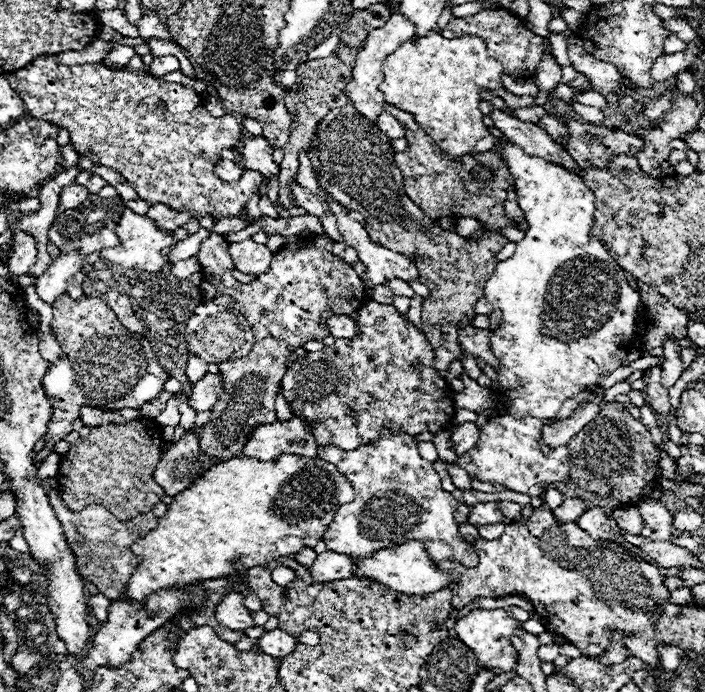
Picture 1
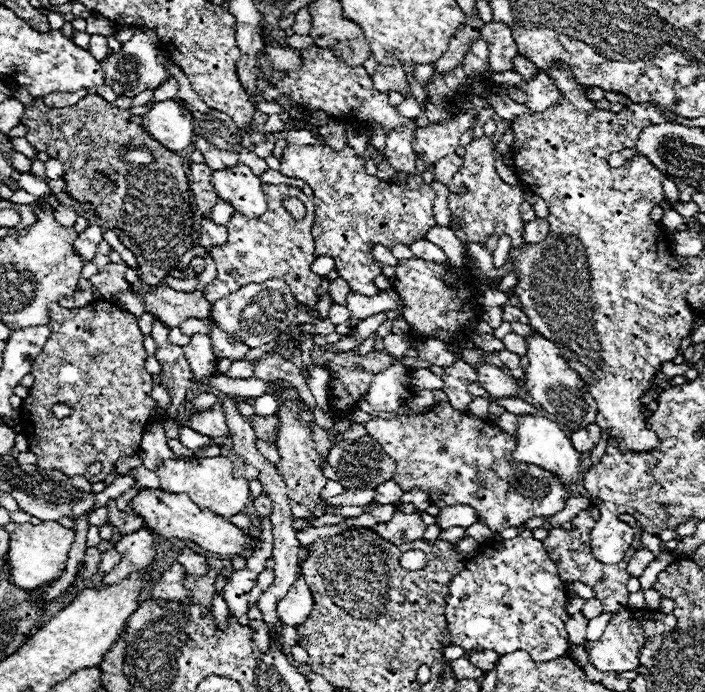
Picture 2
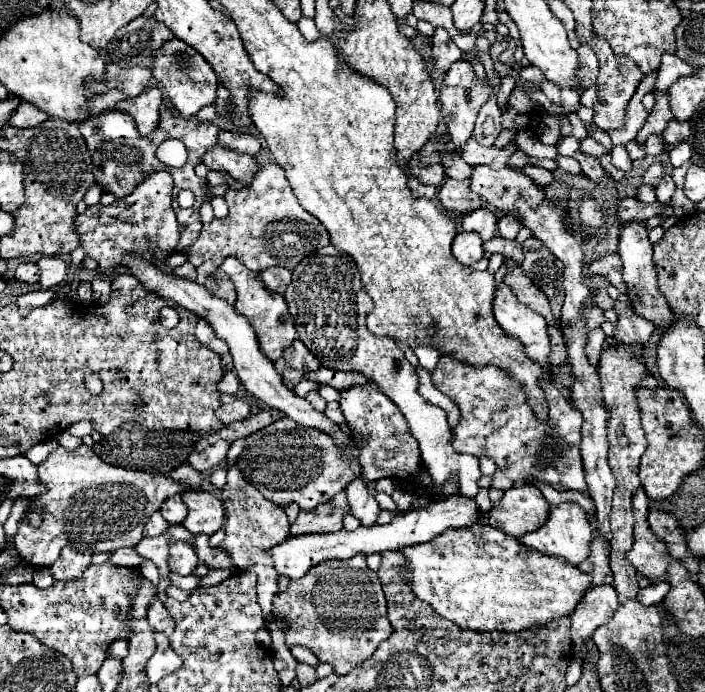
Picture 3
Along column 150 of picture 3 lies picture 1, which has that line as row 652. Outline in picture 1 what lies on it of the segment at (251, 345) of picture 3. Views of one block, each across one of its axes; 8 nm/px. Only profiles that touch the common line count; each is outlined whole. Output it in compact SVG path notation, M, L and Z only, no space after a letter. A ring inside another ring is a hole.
M280 628L276 630L268 630L260 640L258 640L258 648L274 658L282 658L290 652L294 652L296 640L294 636L288 636L286 632L282 632Z

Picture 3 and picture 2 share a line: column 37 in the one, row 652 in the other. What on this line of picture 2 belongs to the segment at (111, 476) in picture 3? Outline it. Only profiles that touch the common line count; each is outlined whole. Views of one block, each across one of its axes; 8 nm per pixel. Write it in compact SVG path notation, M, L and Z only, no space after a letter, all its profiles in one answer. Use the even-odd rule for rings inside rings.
M524 530L512 540L484 542L466 568L450 582L446 622L452 644L472 650L494 650L498 654L524 650L534 662L548 662L568 650L566 588L550 560L544 544Z

